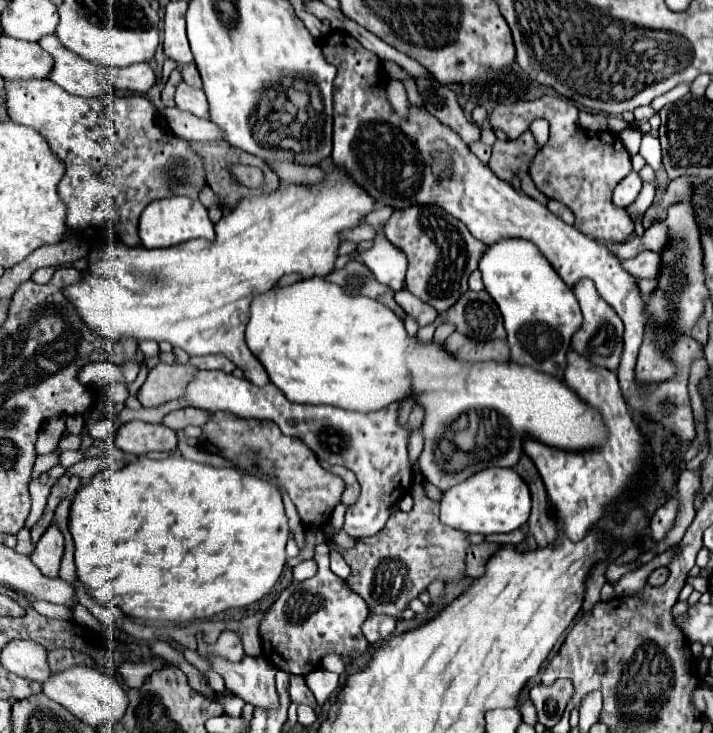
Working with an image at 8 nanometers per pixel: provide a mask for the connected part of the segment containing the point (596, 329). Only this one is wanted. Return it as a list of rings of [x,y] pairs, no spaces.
[[[581,279],[573,287],[573,293],[583,311],[583,325],[579,327],[579,331],[575,331],[571,347],[577,353],[585,355],[591,363],[615,371],[619,367],[619,359],[621,359],[621,351],[623,351],[623,321],[619,319],[615,309],[611,305],[607,305],[607,301],[595,291],[595,285],[591,283],[591,279]]]

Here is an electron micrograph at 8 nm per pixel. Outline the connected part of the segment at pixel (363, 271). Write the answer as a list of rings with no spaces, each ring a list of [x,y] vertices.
[[[349,261],[343,269],[337,269],[325,277],[331,283],[341,285],[349,295],[365,295],[371,297],[383,305],[387,305],[393,313],[397,313],[401,319],[405,317],[403,309],[393,301],[393,291],[387,285],[381,285],[375,281],[371,271],[361,261]]]

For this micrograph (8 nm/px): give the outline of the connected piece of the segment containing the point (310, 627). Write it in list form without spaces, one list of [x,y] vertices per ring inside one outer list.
[[[325,543],[315,547],[315,561],[319,565],[317,575],[301,583],[293,581],[263,615],[259,627],[265,641],[263,657],[273,667],[295,675],[315,671],[327,653],[343,655],[353,651],[359,655],[367,651],[369,645],[361,633],[361,625],[369,615],[367,603],[363,603],[363,599],[359,599],[359,595],[329,569],[329,547]]]

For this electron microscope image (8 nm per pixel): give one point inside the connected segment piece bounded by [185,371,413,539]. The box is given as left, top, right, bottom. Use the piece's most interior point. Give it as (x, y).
(373, 445)

